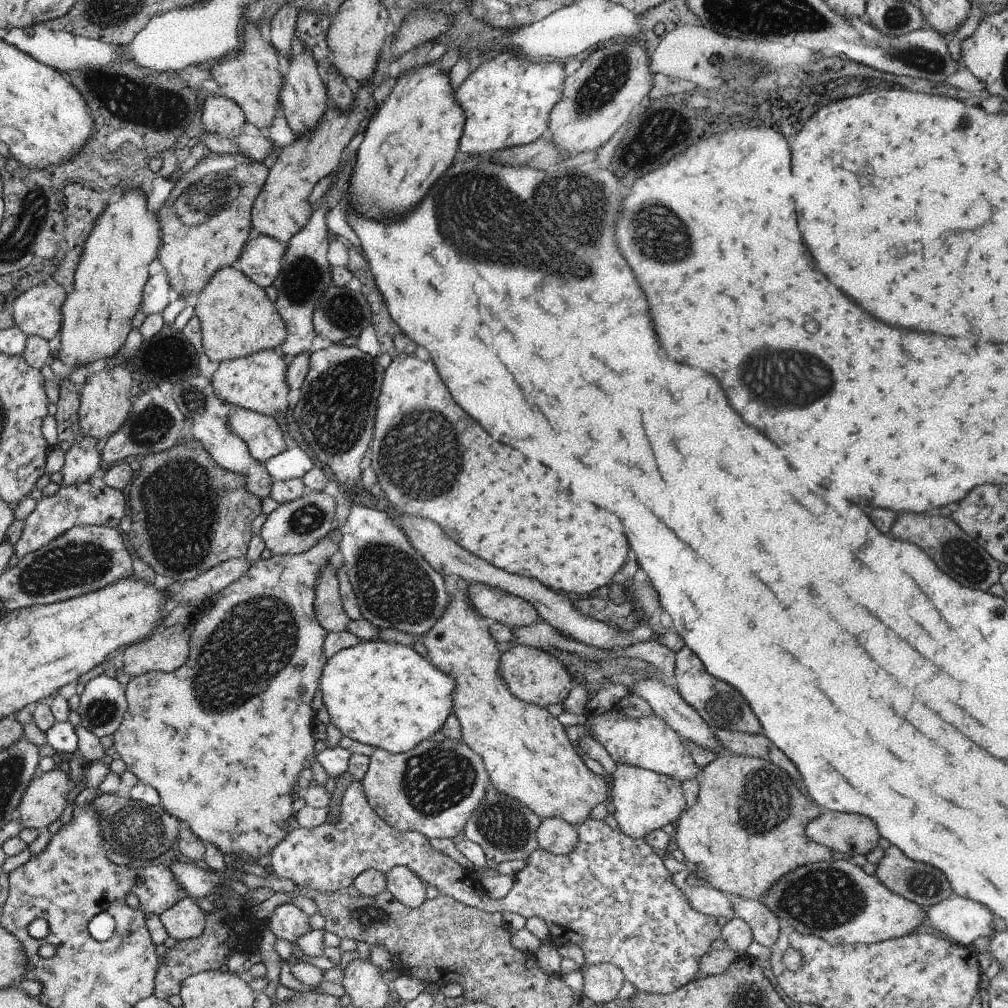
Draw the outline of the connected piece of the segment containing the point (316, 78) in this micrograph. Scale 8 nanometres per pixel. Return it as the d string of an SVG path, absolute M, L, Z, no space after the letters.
M295 42L295 50L287 58L287 72L281 80L281 90L277 104L287 120L287 126L295 136L305 136L309 130L317 126L317 122L323 118L323 112L327 110L329 98L325 96L325 84L321 82L321 76L317 74L317 62L311 56L309 48Z

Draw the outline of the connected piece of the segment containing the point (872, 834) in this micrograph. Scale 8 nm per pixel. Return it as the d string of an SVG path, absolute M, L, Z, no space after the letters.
M821 812L817 820L811 820L807 826L807 838L843 854L867 856L879 842L879 834L873 822L857 814L839 814L839 812Z

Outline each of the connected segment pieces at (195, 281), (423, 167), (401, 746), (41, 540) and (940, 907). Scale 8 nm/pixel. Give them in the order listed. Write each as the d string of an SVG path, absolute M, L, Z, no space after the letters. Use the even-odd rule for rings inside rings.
M209 154L197 164L193 164L181 180L177 180L177 186L173 188L173 194L169 200L165 200L163 210L159 212L159 226L161 226L161 248L159 248L159 262L171 282L171 286L185 296L195 296L203 290L203 286L209 282L209 278L221 270L229 268L241 254L241 248L245 242L253 236L251 232L251 208L261 192L265 180L269 176L269 164L267 162L253 162L251 158L243 154L225 154L215 156Z
M439 62L409 68L395 80L393 90L369 120L357 158L349 172L351 202L367 216L383 218L385 212L411 208L423 192L451 164L463 134L465 114L449 86L449 72L439 70ZM395 160L395 164L383 164Z
M383 640L359 642L347 650L337 652L327 660L319 678L319 690L323 694L323 704L329 712L331 724L335 724L343 736L367 746L375 746L377 750L387 750L389 754L405 754L417 748L419 742L433 738L433 734L439 732L447 722L449 714L453 714L455 688L457 682L453 676L435 668L411 646Z
M97 474L91 476L87 482L81 484L73 484L73 486L59 486L59 490L53 496L43 496L35 510L27 516L23 532L19 536L19 540L13 544L15 546L15 556L19 560L23 560L27 554L39 550L41 546L49 544L51 540L55 540L57 536L65 534L71 528L77 526L105 526L111 530L117 530L121 518L125 516L125 506L127 506L127 496L121 490L109 488L103 478L99 478Z
M949 896L947 900L925 908L925 924L931 926L937 934L955 940L961 946L971 946L975 938L989 938L995 930L995 918L991 912L971 900L959 896Z

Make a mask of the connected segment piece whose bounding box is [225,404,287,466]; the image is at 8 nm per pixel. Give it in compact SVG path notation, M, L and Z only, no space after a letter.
M225 404L225 406L229 408L225 420L227 430L233 436L239 436L243 444L247 444L249 456L259 466L265 466L269 458L287 450L273 416L263 416L259 412L251 412L235 404Z

